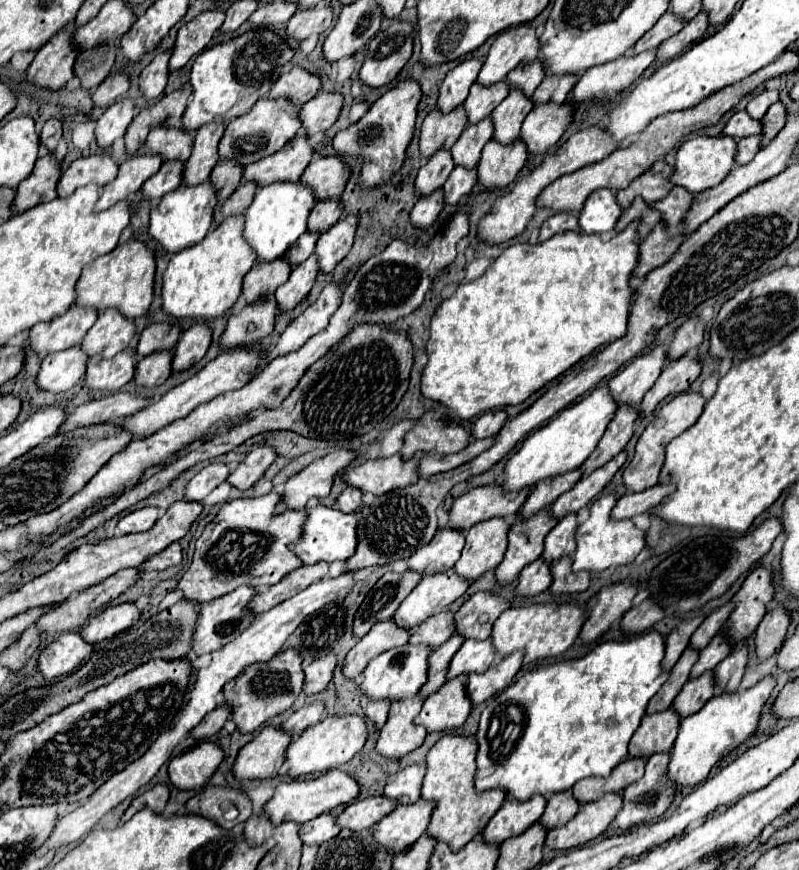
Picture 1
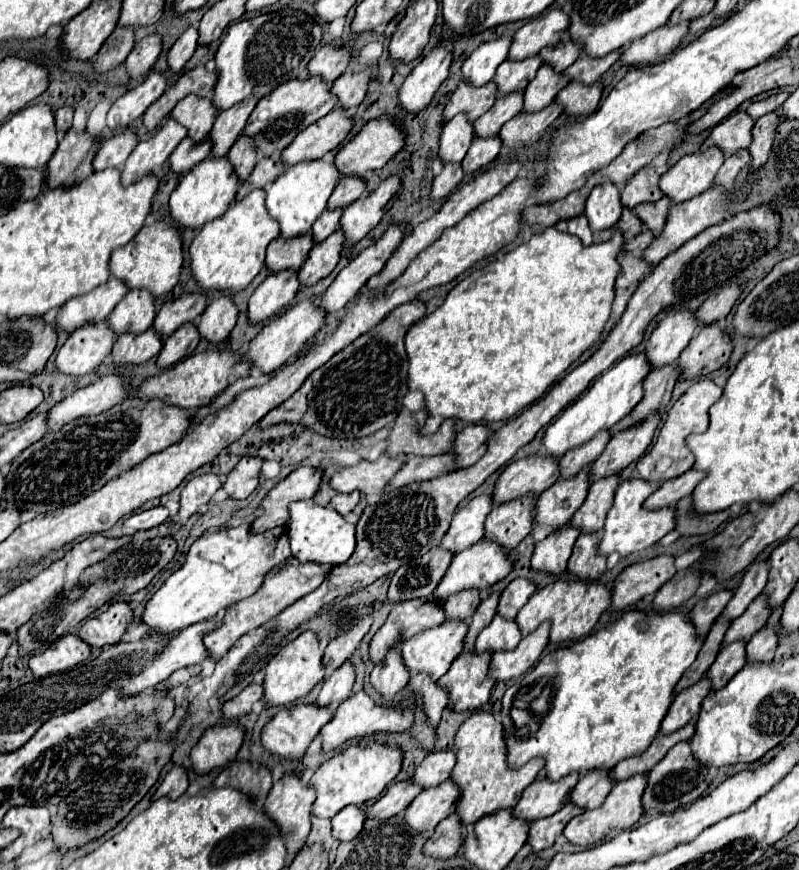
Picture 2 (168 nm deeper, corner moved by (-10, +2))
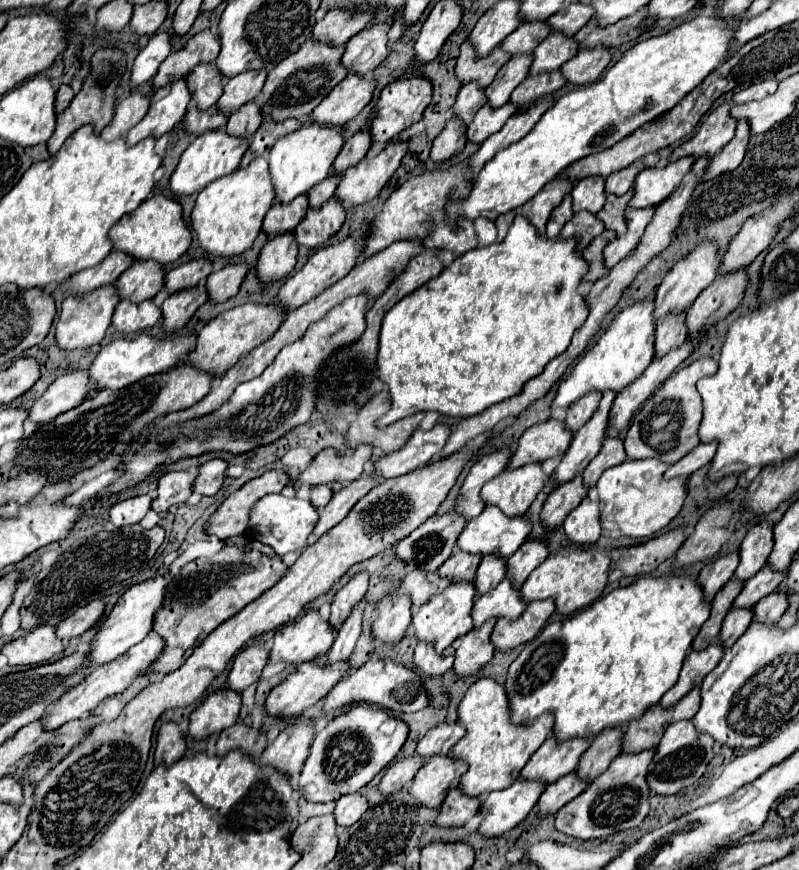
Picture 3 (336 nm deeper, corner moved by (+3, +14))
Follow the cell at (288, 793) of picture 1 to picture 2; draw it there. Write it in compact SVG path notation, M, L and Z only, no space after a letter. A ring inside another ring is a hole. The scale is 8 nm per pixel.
M371 744L371 746L351 746L345 752L323 762L311 776L309 786L317 792L317 798L311 806L311 814L317 818L333 818L341 808L377 798L385 786L397 776L401 768L401 750L395 744Z

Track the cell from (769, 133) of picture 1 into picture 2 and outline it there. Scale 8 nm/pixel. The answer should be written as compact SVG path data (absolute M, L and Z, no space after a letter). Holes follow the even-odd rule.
M769 112L765 116L761 116L757 122L755 122L755 128L753 128L753 144L749 146L749 152L751 152L751 168L757 170L765 164L765 160L769 158L769 152L773 148L773 136L777 132L777 126L781 124L781 118L777 112Z

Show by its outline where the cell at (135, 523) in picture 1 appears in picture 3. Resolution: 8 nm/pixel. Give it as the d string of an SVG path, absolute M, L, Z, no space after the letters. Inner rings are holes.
M136 496L122 500L110 508L110 522L118 528L138 524L144 518L144 514L150 510L150 504L152 504L150 496Z

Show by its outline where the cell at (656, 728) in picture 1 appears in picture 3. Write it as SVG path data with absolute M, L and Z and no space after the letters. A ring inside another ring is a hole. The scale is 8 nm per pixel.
M712 642L706 650L700 650L700 652L694 652L694 650L688 652L678 682L662 696L660 704L664 708L676 704L696 684L700 684L700 680L704 680L704 676L708 672L712 672L716 668L716 664L722 660L722 656L724 656L724 646L720 642Z

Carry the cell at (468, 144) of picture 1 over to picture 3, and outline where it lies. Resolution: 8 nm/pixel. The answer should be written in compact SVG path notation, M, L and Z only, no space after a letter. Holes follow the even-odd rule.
M520 54L520 56L512 56L502 70L498 72L498 76L494 78L494 82L486 88L486 96L488 96L488 104L490 106L504 106L510 100L512 90L528 76L528 68L532 66L532 54Z

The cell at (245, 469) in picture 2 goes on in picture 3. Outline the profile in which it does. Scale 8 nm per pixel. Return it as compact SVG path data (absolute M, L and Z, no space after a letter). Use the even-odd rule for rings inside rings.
M214 458L214 460L200 464L198 476L192 484L192 490L202 494L202 496L214 496L222 488L224 470L226 470L226 462L220 460L220 458Z

